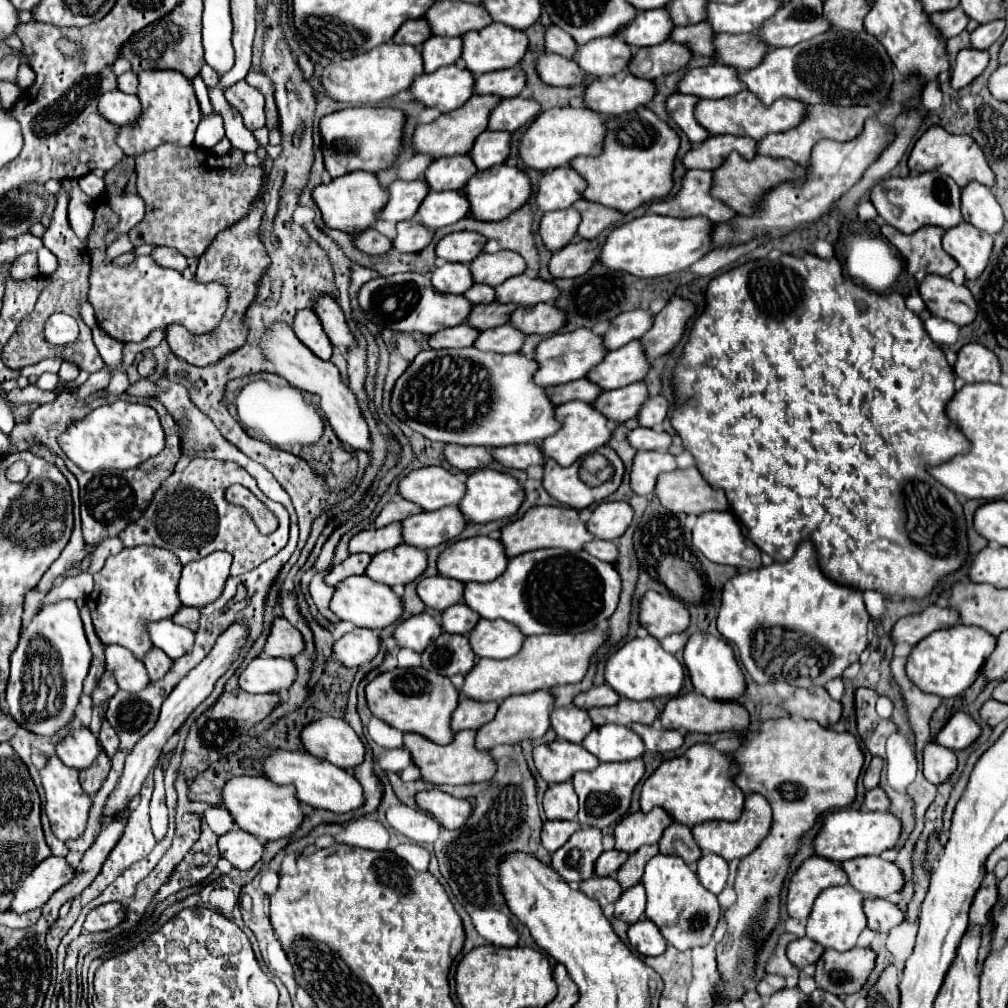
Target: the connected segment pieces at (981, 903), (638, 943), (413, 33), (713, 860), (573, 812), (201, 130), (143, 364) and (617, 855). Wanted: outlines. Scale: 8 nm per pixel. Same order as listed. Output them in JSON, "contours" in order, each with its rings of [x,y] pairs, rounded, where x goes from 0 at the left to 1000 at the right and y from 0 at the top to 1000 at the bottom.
{"contours":[[[[985,866],[977,868],[977,874],[973,878],[973,882],[969,884],[971,888],[967,888],[967,894],[963,898],[963,906],[961,906],[961,918],[979,918],[979,908],[983,904],[983,900],[989,894],[989,872]]],[[[644,912],[632,914],[624,920],[624,934],[636,947],[656,947],[662,941],[662,934],[654,926],[652,918]]],[[[410,19],[398,25],[398,29],[392,33],[390,41],[392,43],[404,43],[404,45],[420,45],[420,41],[424,41],[424,37],[428,37],[428,27],[424,23],[424,19]]],[[[699,846],[693,854],[691,854],[691,860],[689,860],[689,866],[695,874],[695,878],[699,882],[703,882],[705,886],[713,888],[721,876],[721,854],[713,848],[707,848],[707,846]]],[[[551,777],[541,785],[539,791],[539,803],[543,813],[570,813],[572,811],[572,789],[566,779],[563,777]]],[[[213,112],[213,114],[207,114],[207,116],[199,118],[199,122],[195,126],[195,134],[193,134],[193,144],[199,146],[199,148],[209,148],[221,136],[223,136],[221,118],[219,118],[219,114]]],[[[146,350],[142,352],[142,356],[138,358],[138,372],[140,374],[150,374],[154,370],[154,364],[156,364],[156,358],[152,354],[152,350]]],[[[606,842],[606,844],[598,844],[596,850],[592,852],[592,858],[590,858],[590,866],[594,870],[602,870],[602,868],[610,868],[614,864],[614,860],[622,854],[622,846],[618,844],[612,844],[612,842]]]]}

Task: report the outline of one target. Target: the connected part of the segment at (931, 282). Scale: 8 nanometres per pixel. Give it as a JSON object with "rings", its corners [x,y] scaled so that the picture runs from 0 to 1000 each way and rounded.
{"rings":[[[920,273],[912,283],[912,291],[924,309],[924,313],[945,318],[949,322],[961,322],[969,314],[969,299],[959,285],[947,283],[941,275]]]}

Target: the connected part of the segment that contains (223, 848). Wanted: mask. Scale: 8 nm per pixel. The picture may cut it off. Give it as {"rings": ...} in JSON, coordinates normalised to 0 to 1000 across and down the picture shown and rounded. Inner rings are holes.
{"rings":[[[235,822],[217,830],[217,844],[219,850],[229,854],[235,862],[243,864],[249,862],[261,850],[263,840],[255,830],[247,828],[241,822]]]}

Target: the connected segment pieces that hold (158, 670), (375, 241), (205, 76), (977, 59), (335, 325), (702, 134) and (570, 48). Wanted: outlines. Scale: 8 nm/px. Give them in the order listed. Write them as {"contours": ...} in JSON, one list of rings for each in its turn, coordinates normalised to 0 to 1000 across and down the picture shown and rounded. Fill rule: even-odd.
{"contours":[[[[152,642],[152,644],[144,650],[142,660],[146,662],[146,668],[148,668],[150,676],[158,676],[162,670],[166,670],[166,664],[170,664],[172,654],[168,654],[160,644]]],[[[364,227],[352,237],[352,245],[356,245],[364,253],[380,253],[390,247],[388,237],[378,233],[374,227]]],[[[203,64],[203,66],[199,68],[199,78],[201,78],[201,82],[205,84],[205,88],[211,88],[211,86],[217,84],[217,76],[215,76],[215,72],[213,72],[207,64]]],[[[953,49],[947,63],[945,63],[945,76],[943,84],[945,88],[953,88],[961,84],[969,74],[975,72],[975,68],[981,64],[981,53],[971,49]]],[[[326,293],[316,295],[316,299],[313,303],[313,311],[316,313],[316,316],[318,316],[320,324],[322,324],[322,330],[326,332],[326,338],[332,344],[348,346],[348,344],[354,342],[352,332],[348,330],[340,309],[334,303],[334,299],[330,299],[330,295],[326,295]]],[[[670,92],[662,100],[662,112],[670,118],[670,122],[678,128],[678,132],[684,136],[686,142],[697,142],[703,136],[703,130],[691,122],[689,118],[689,104],[693,102],[693,96]]],[[[547,25],[541,33],[541,47],[543,51],[547,53],[553,53],[557,57],[563,57],[566,59],[570,55],[570,49],[572,49],[572,43],[566,35],[563,35],[559,29],[555,29],[553,25]]]]}

